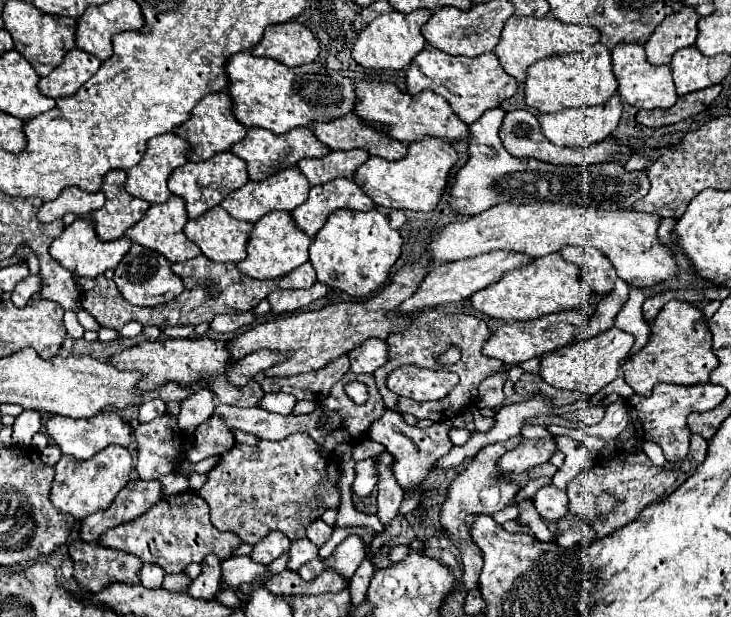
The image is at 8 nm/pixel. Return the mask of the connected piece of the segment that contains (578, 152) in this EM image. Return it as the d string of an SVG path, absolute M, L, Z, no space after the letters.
M512 110L504 116L504 122L500 126L500 138L502 144L506 146L506 150L516 156L516 158L536 158L542 162L550 162L550 164L562 164L562 166L578 166L578 164L598 164L598 162L608 162L608 160L618 160L620 156L632 156L636 154L630 146L626 144L618 144L612 138L606 138L604 142L590 146L590 148L562 148L562 146L554 146L552 142L548 142L544 138L544 134L540 132L540 124L536 120L534 114L530 114L528 110Z

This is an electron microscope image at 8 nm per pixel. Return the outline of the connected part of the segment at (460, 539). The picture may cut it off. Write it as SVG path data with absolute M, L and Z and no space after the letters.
M516 436L508 442L498 442L492 446L484 446L480 450L480 454L476 454L476 458L468 464L468 468L458 474L446 494L446 502L442 504L442 512L440 512L440 526L448 532L450 542L458 548L460 556L462 556L462 564L464 564L464 580L462 586L466 590L472 590L478 586L478 574L482 570L482 552L480 548L472 542L470 538L470 530L466 526L466 516L468 514L496 514L500 510L504 510L506 506L510 506L510 502L516 498L516 494L520 492L520 486L513 482L508 482L498 469L498 458L506 453L506 450L516 448L524 438Z

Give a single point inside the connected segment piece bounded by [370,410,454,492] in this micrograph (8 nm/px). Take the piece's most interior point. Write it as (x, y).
(416, 450)

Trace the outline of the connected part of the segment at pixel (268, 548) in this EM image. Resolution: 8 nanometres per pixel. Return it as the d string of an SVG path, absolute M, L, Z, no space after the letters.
M272 532L272 534L268 534L266 538L262 538L258 544L254 544L254 548L252 548L252 552L250 552L250 558L252 558L254 562L270 564L270 562L274 562L280 554L288 552L288 550L290 550L290 544L292 544L292 542L290 542L284 534Z

